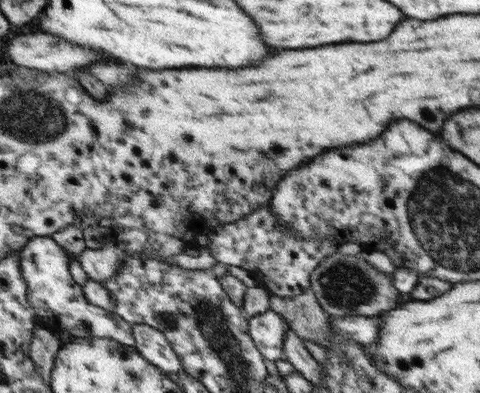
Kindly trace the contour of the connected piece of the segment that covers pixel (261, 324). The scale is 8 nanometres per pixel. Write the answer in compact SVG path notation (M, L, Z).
M267 309L265 312L247 318L249 323L249 334L254 345L259 348L263 358L275 362L282 358L283 345L287 336L287 322Z

